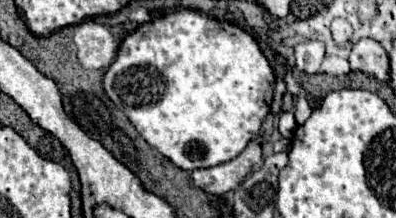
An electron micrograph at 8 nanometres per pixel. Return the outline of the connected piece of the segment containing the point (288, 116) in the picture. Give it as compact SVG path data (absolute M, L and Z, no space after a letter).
M284 112L282 116L280 116L280 134L284 136L284 138L288 138L288 140L292 140L294 138L294 132L296 132L296 128L298 128L298 124L296 124L296 118L294 118L294 112Z

